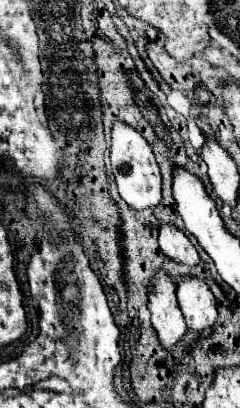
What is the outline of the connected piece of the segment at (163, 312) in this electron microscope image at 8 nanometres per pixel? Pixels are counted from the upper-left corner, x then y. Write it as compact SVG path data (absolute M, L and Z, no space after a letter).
M159 274L153 280L149 290L149 310L161 346L165 350L173 350L183 340L187 326L175 298L175 284L165 274Z

